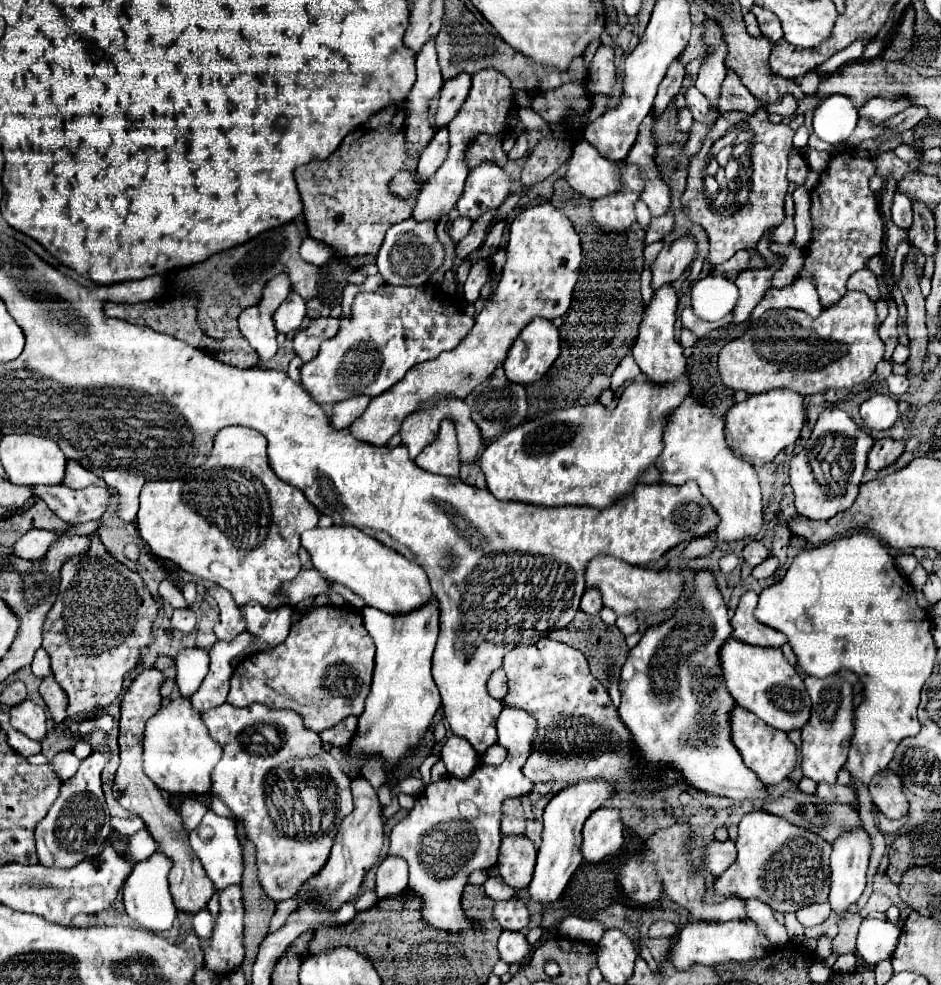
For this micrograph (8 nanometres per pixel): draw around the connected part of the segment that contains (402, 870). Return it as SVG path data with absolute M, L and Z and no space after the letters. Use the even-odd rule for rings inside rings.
M386 856L376 872L376 894L386 898L400 894L408 886L408 864L400 856Z

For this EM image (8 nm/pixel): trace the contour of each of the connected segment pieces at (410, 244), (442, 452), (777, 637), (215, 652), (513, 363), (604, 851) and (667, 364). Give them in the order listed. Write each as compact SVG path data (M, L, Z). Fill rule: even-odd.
M406 218L400 224L394 224L384 238L384 244L378 252L376 266L386 284L394 286L422 286L428 278L442 266L444 246L436 234L436 220L428 218L426 222L416 222L416 218Z
M446 420L440 426L440 432L438 432L436 440L418 454L416 464L422 470L428 470L432 474L458 476L460 452L458 452L456 428L454 428L454 424L450 420Z
M746 592L740 598L740 604L732 616L732 626L734 626L734 638L746 644L754 646L782 646L788 642L784 634L780 634L774 628L768 628L766 624L758 622L754 618L754 608L758 604L758 594L756 592Z
M242 632L232 642L216 642L216 646L210 650L210 672L204 678L202 686L190 696L192 708L196 712L206 712L210 708L216 708L227 700L230 690L230 678L234 673L232 660L242 658L252 642L252 634Z
M534 318L510 348L504 362L506 378L516 384L534 384L548 372L558 354L558 328L544 318Z
M600 806L592 812L584 824L582 854L586 862L600 862L602 858L616 856L622 846L624 824L620 820L620 808Z
M662 286L654 294L652 302L648 304L648 308L644 310L644 318L642 318L642 324L640 324L640 334L638 334L638 340L634 344L636 364L646 374L646 378L652 380L652 384L658 384L658 386L670 384L670 382L674 382L674 380L678 380L678 378L682 378L682 376L688 374L684 348L674 338L676 304L678 304L676 290L672 286Z

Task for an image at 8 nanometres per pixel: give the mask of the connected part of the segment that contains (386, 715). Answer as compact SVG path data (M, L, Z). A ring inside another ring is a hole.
M432 598L426 606L412 610L408 614L386 614L382 610L366 606L362 610L364 626L368 634L374 638L376 644L376 670L372 680L372 690L366 698L366 710L358 718L358 732L348 746L348 760L354 764L364 764L368 758L380 758L388 768L398 764L400 760L412 756L414 748L418 746L422 734L428 730L428 724L436 710L440 708L440 692L432 678L432 654L438 640L438 602Z

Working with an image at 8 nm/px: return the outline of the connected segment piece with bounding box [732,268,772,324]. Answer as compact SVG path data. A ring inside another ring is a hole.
M762 268L762 270L744 270L736 276L736 286L740 292L738 304L732 311L734 324L746 322L750 318L750 312L754 306L764 298L766 290L770 288L770 278L772 278L772 268Z

